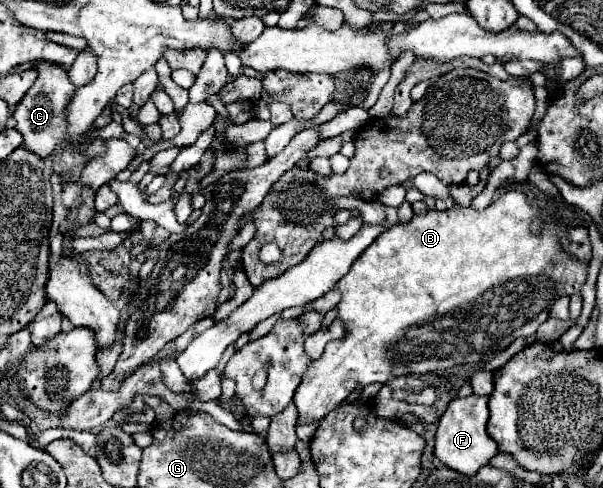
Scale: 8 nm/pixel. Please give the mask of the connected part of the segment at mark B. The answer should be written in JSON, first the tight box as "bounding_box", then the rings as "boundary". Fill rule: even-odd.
{"bounding_box":[293,190,587,422],"boundary":[[[509,190],[507,194],[499,196],[495,202],[491,202],[485,210],[473,210],[473,208],[459,208],[459,210],[429,210],[423,216],[413,216],[413,220],[409,224],[395,224],[389,226],[351,266],[349,274],[343,276],[337,282],[337,288],[341,290],[341,300],[337,304],[337,318],[341,320],[341,324],[345,326],[345,336],[341,340],[333,340],[329,342],[329,346],[325,348],[323,356],[319,360],[309,362],[307,372],[303,374],[303,380],[293,396],[293,402],[297,404],[299,410],[299,422],[309,422],[309,420],[321,420],[325,418],[329,412],[333,412],[345,398],[349,398],[359,386],[367,386],[373,382],[381,382],[385,384],[389,378],[397,378],[397,376],[409,376],[409,374],[425,374],[425,372],[437,372],[437,370],[447,370],[453,366],[461,366],[461,364],[477,364],[479,360],[485,358],[485,354],[493,354],[493,352],[501,352],[505,350],[513,340],[517,338],[525,338],[537,332],[539,324],[543,324],[547,320],[547,314],[555,302],[555,296],[571,296],[577,294],[581,290],[581,286],[585,284],[585,276],[587,276],[587,262],[581,262],[577,258],[573,258],[571,254],[565,254],[565,250],[561,248],[559,236],[555,234],[559,226],[565,226],[559,216],[547,208],[543,210],[535,210],[535,202],[531,202],[523,192],[519,190]],[[535,212],[539,212],[545,220],[543,224],[543,234],[541,236],[533,236],[529,232],[529,224],[535,218]]]}

